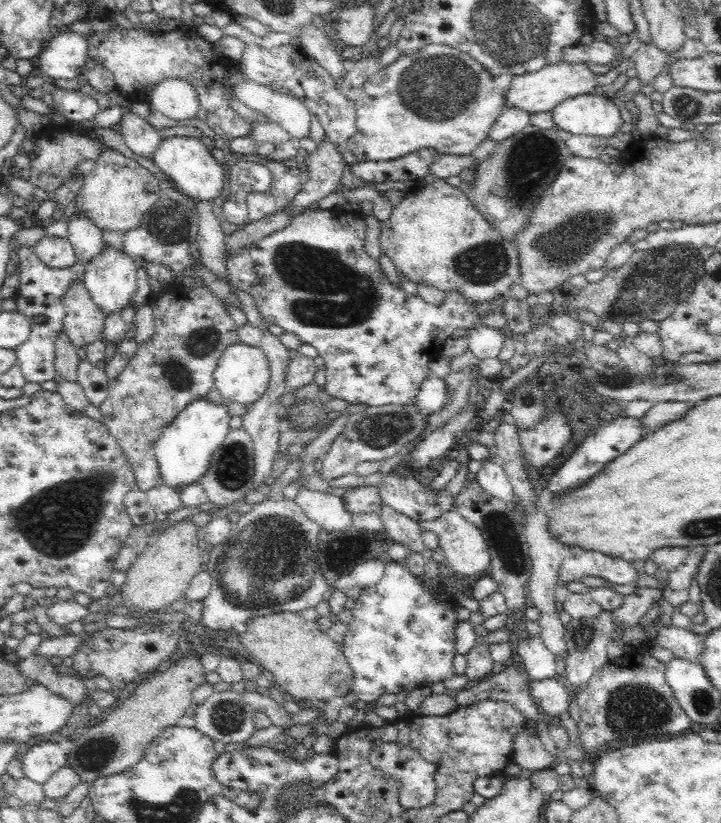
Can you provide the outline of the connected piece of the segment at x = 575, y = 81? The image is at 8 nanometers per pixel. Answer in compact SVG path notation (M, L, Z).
M560 61L546 64L536 72L519 74L513 78L505 96L507 106L526 109L531 114L551 111L563 100L592 93L597 86L600 86L596 79L597 75L592 73L584 63Z

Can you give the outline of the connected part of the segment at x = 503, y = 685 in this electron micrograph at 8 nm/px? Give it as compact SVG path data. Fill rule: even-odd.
M508 665L500 673L492 673L478 681L476 686L453 693L460 707L472 706L481 700L495 700L510 703L518 709L520 716L527 721L560 725L561 720L556 716L544 714L529 693L529 685L524 676Z

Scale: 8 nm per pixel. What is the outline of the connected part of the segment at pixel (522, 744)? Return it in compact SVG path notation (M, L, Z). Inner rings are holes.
M524 728L512 740L512 762L526 770L542 770L554 765L551 754L530 728Z

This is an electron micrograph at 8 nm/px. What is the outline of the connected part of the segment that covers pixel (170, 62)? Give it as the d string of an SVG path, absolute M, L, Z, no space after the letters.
M119 27L110 32L97 32L86 35L88 41L88 56L94 60L98 66L103 66L110 70L114 75L114 80L117 88L125 92L127 99L133 103L147 102L148 94L152 88L166 78L182 78L187 80L199 94L199 112L198 119L205 122L214 130L214 132L224 140L232 140L244 136L251 137L252 129L251 121L246 120L244 117L238 115L230 104L236 100L234 84L226 82L226 72L230 67L238 66L238 61L231 58L226 61L224 56L213 48L213 43L203 39L194 27L190 28L177 28L174 31L159 32L155 30L146 30L142 28L137 29L124 29Z

